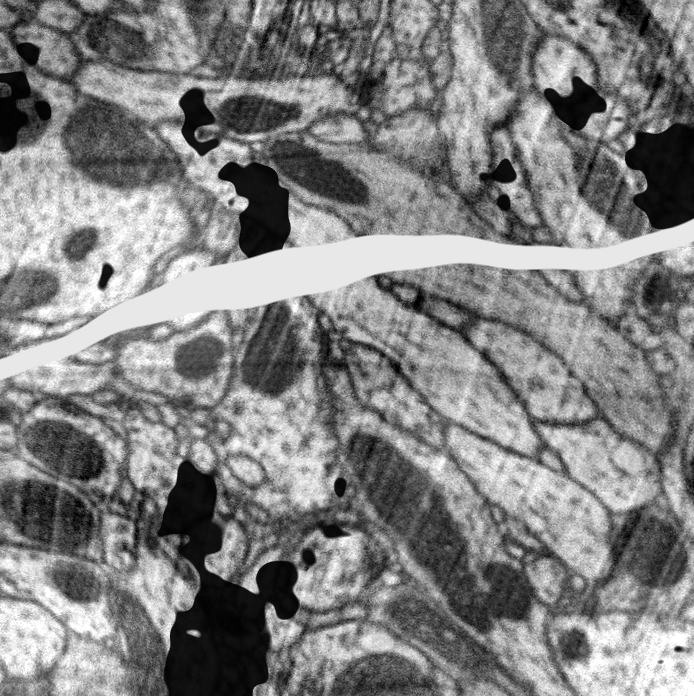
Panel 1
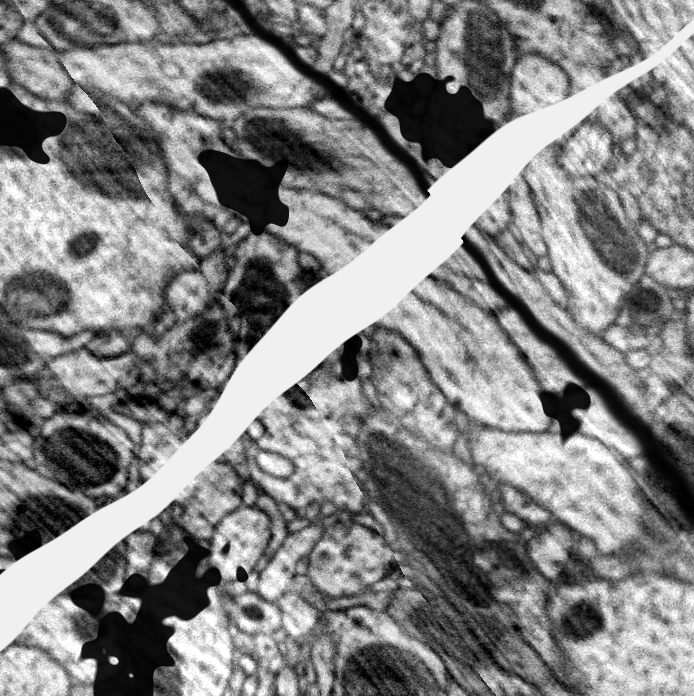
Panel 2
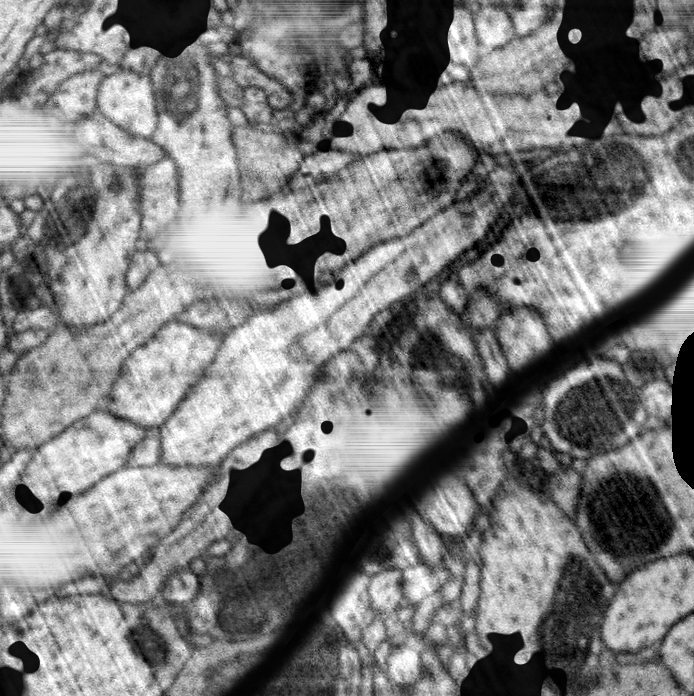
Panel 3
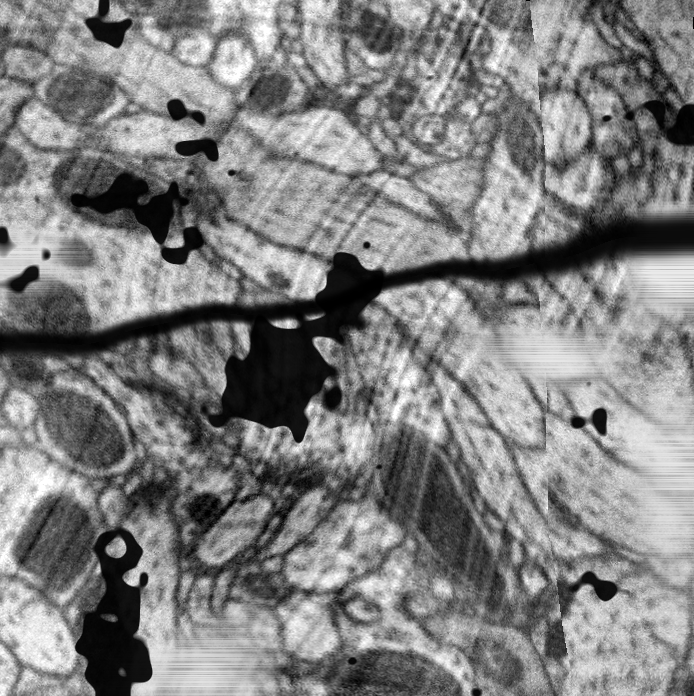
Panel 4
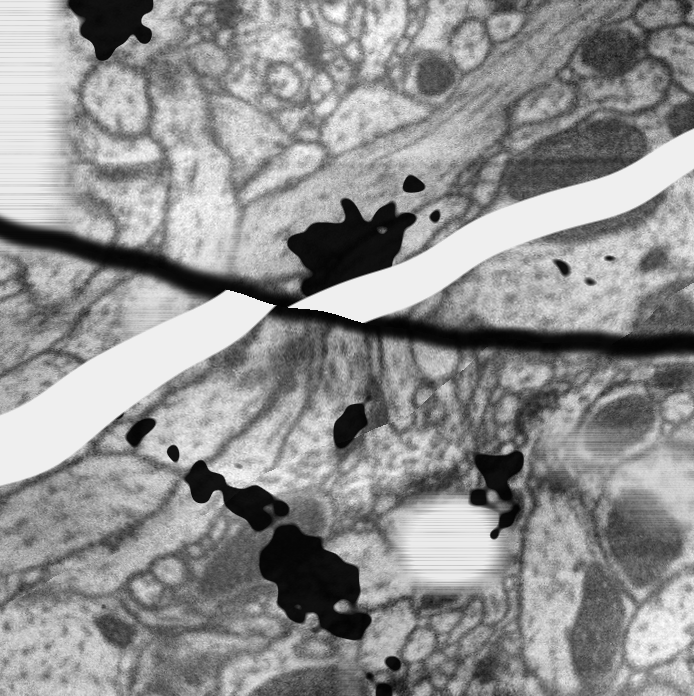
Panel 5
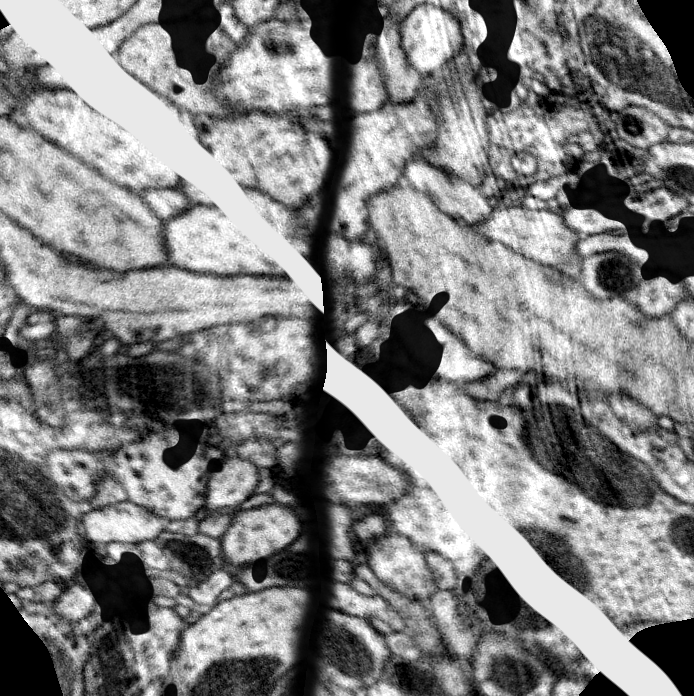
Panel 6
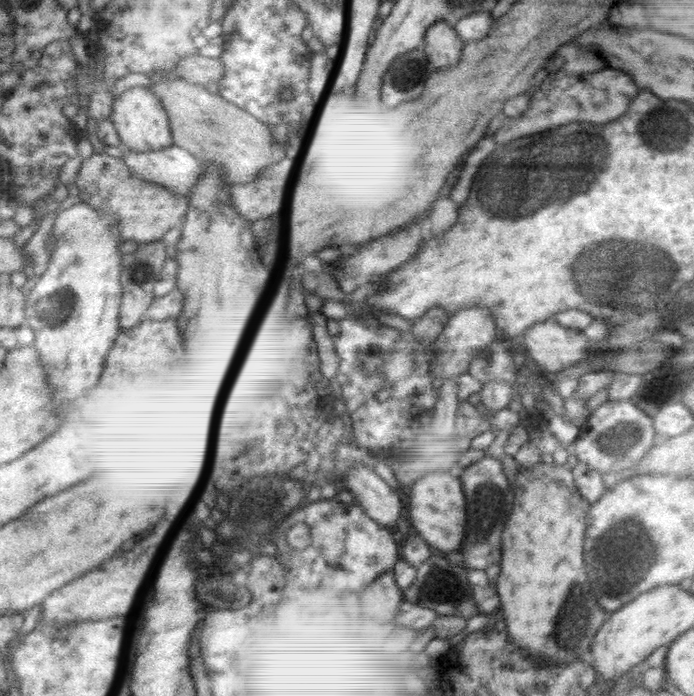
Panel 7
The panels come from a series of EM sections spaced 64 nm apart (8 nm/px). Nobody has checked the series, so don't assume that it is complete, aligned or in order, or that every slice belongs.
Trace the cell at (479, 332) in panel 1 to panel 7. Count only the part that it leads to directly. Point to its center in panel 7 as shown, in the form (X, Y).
(146, 363)

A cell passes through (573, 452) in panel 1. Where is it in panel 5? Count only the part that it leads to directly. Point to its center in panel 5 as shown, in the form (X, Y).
(34, 382)

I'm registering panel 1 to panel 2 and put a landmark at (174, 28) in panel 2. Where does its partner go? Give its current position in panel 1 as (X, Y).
(205, 62)

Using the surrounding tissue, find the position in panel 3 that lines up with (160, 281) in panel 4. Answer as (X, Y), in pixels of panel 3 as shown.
(540, 277)

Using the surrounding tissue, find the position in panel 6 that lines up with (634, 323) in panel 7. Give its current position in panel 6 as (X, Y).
(470, 624)

